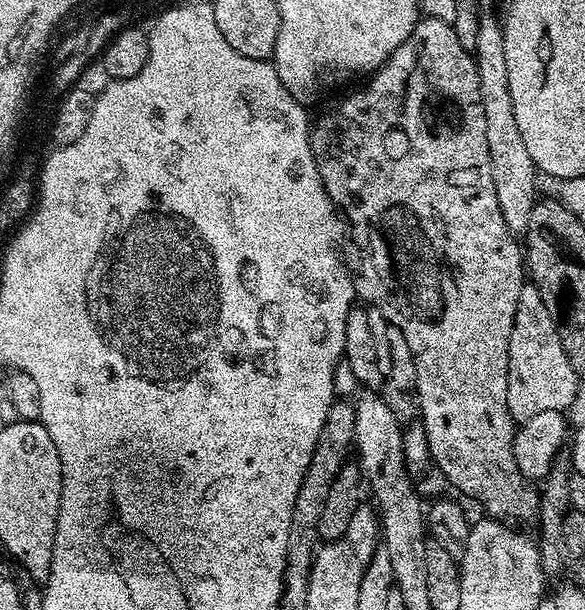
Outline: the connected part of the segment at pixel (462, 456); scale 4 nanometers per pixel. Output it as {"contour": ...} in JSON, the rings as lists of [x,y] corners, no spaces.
{"contour":[[[424,16],[420,19],[415,29],[409,35],[409,39],[405,39],[405,43],[401,43],[401,47],[397,47],[397,51],[393,51],[393,55],[389,55],[386,63],[375,70],[366,78],[367,86],[359,89],[356,93],[351,93],[332,113],[327,113],[319,122],[310,126],[311,131],[311,150],[313,151],[313,159],[317,165],[318,177],[325,183],[325,191],[329,195],[329,199],[335,204],[336,210],[341,214],[342,220],[351,224],[351,237],[355,240],[355,246],[351,249],[351,257],[349,253],[349,272],[355,282],[355,292],[360,302],[366,303],[368,306],[378,309],[382,315],[387,317],[390,324],[396,325],[401,331],[401,335],[405,335],[405,343],[409,343],[409,351],[413,351],[413,367],[417,367],[417,375],[415,376],[414,392],[419,393],[419,413],[421,424],[425,435],[427,436],[427,452],[430,460],[435,461],[435,465],[441,472],[447,476],[447,481],[455,489],[460,489],[467,497],[472,497],[481,508],[484,509],[486,516],[491,519],[506,519],[511,523],[519,523],[515,521],[531,521],[534,522],[539,516],[539,494],[534,484],[528,483],[523,474],[515,468],[515,456],[511,450],[511,445],[515,441],[515,430],[517,422],[511,417],[511,412],[507,409],[507,352],[509,351],[509,339],[511,338],[511,328],[513,327],[513,319],[517,311],[517,299],[521,295],[521,287],[525,284],[525,253],[515,242],[512,230],[509,228],[507,221],[503,217],[503,208],[497,203],[497,191],[493,187],[493,167],[489,163],[489,142],[485,135],[485,107],[481,107],[481,79],[477,79],[477,67],[475,66],[475,58],[472,50],[461,47],[460,41],[457,39],[457,31],[451,26],[450,20],[444,19],[442,16],[428,17]]]}

